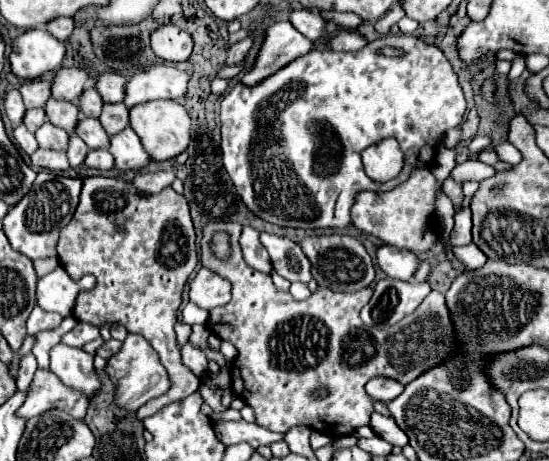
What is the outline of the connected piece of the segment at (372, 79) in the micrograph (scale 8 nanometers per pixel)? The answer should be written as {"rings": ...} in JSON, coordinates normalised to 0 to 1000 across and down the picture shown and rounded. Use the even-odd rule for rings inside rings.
{"rings":[[[743,74],[689,78],[674,95],[721,100],[732,104],[740,121],[703,126],[670,100],[652,113],[565,108],[466,187],[434,178],[419,204],[404,213],[404,356],[441,438],[481,482],[517,495],[627,499],[638,490],[638,451],[652,416],[707,416],[740,395],[754,364],[787,364],[794,321],[809,291],[845,265],[849,213],[823,139],[801,104]],[[492,299],[503,304],[510,321],[474,321],[474,312],[488,312]],[[703,299],[725,304],[740,356],[725,386],[689,399],[667,382],[656,330]]]}

